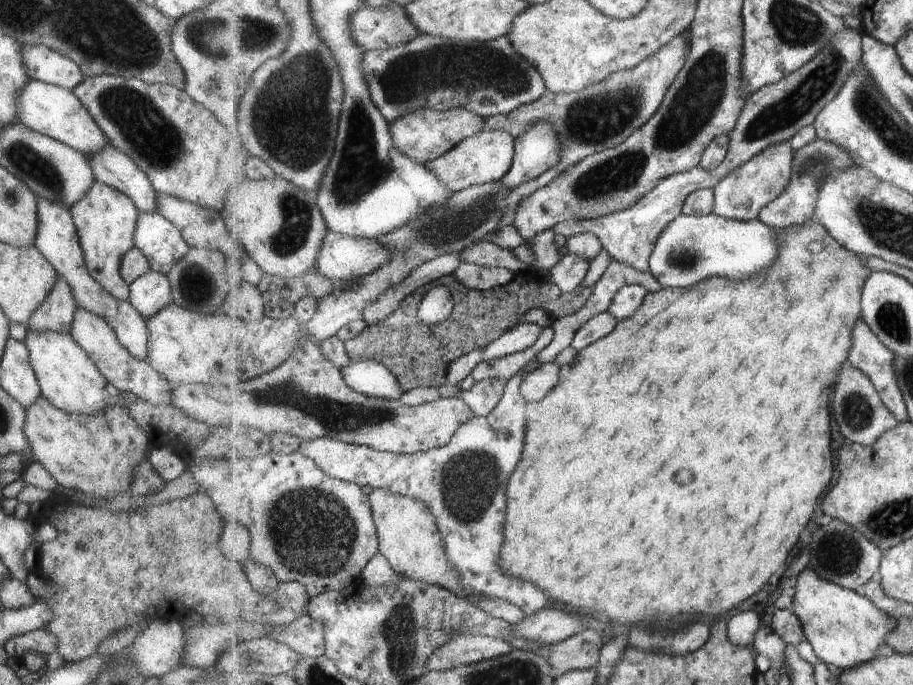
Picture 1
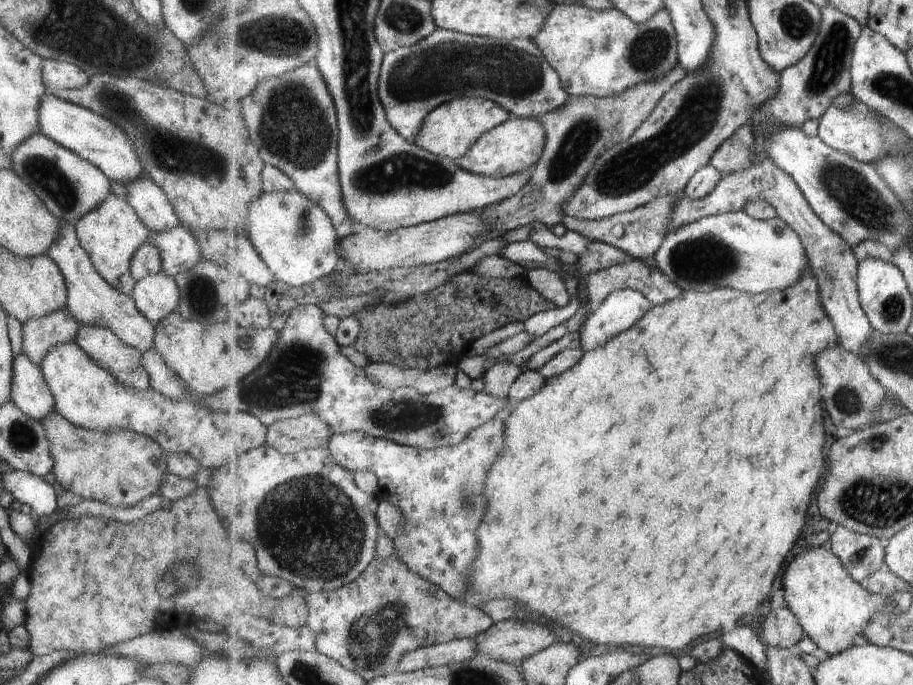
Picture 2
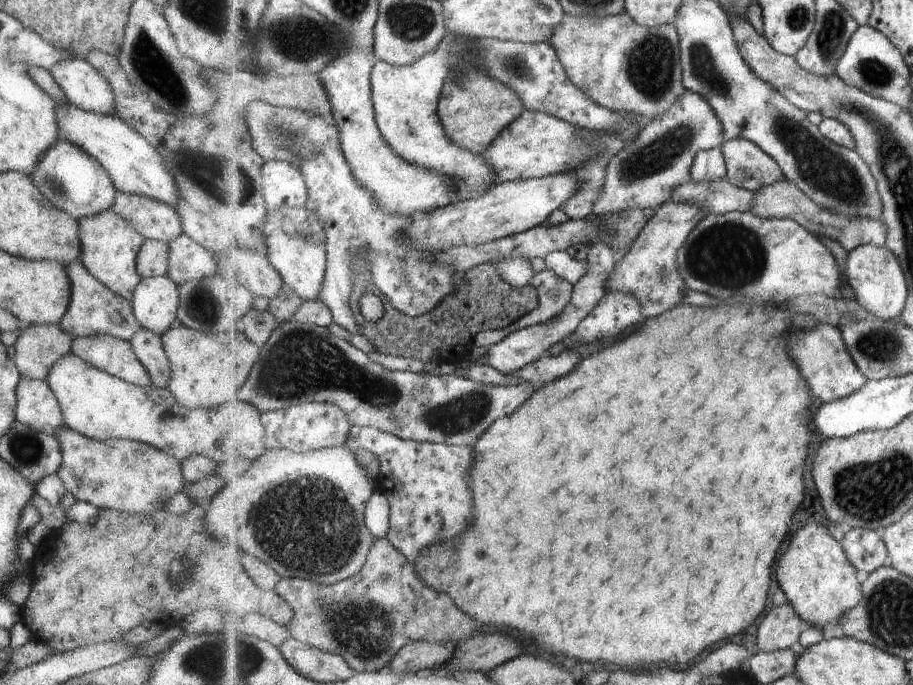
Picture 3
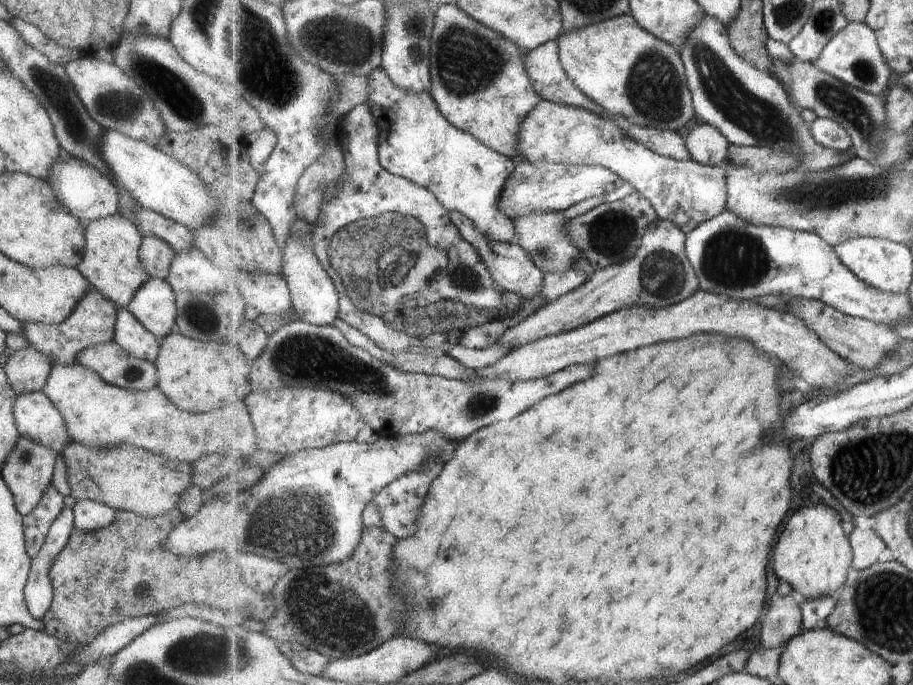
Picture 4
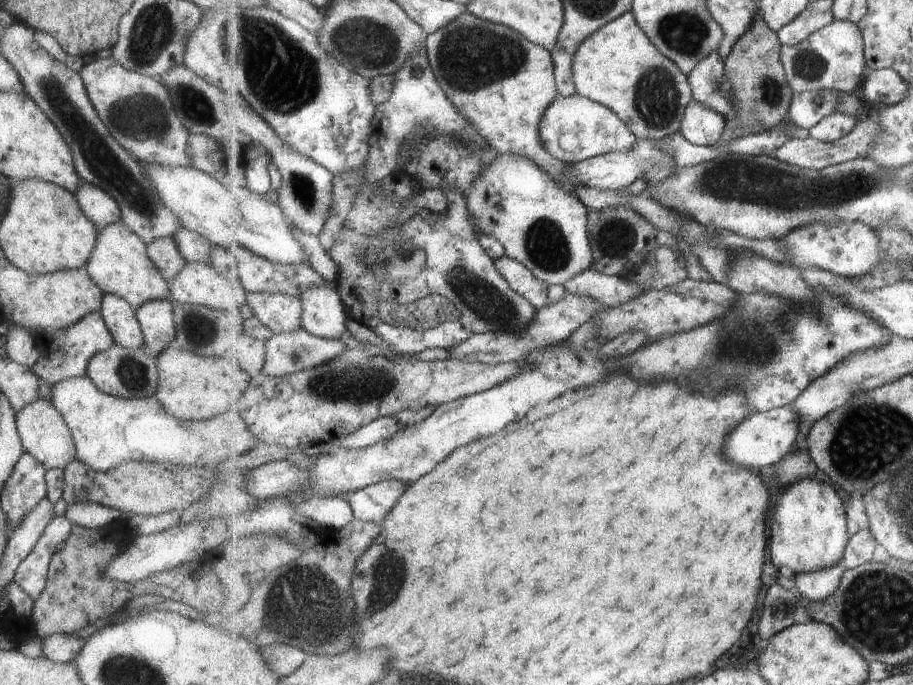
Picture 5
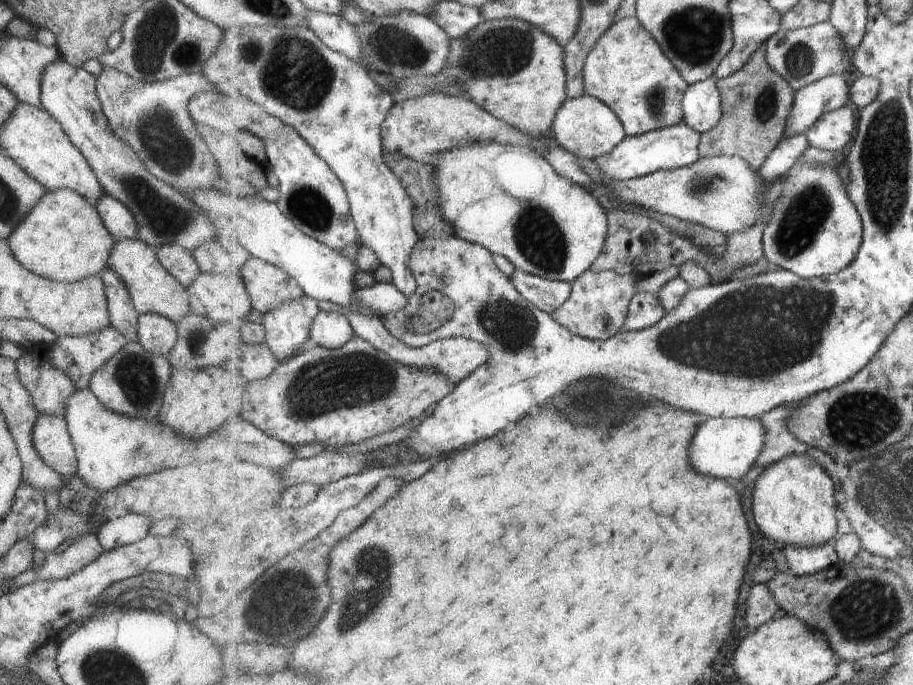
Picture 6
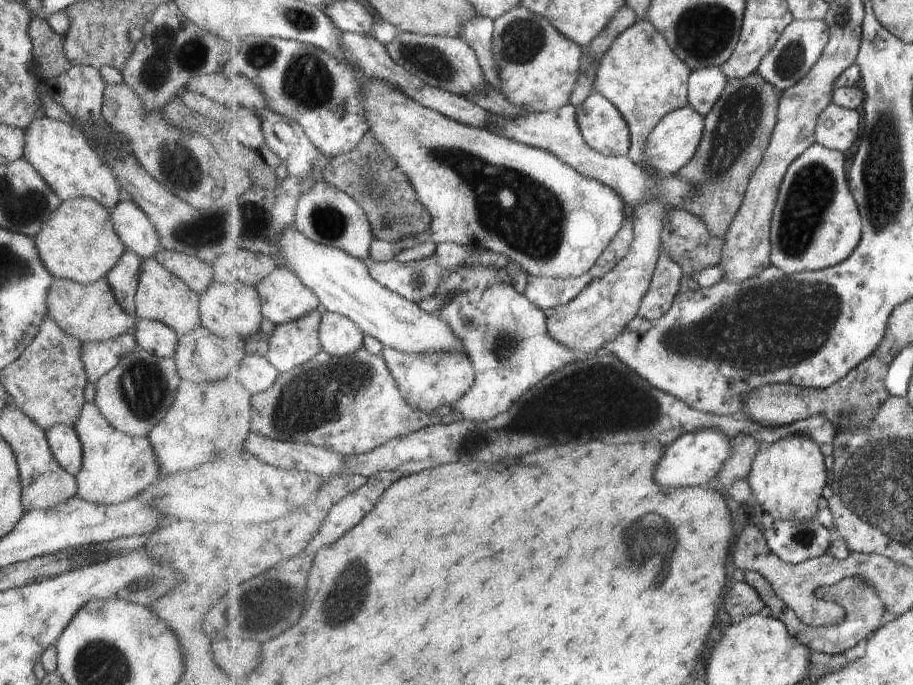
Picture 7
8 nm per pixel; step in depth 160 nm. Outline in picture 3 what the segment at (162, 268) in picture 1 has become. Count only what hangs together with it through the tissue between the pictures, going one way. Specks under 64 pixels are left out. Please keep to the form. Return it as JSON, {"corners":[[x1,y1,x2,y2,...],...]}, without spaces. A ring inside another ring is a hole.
{"corners":[[179,234,168,243,169,256,166,276,175,284,191,281,193,278,207,278,217,275,217,266,212,253]]}

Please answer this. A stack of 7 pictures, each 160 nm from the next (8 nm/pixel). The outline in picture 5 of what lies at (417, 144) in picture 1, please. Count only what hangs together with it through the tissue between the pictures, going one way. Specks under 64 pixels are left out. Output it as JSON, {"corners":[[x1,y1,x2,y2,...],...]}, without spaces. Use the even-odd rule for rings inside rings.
{"corners":[[465,11,462,17,449,22,448,25,443,25,437,32,429,33,426,49,435,78,443,90,493,149,501,155,519,155,531,159,555,179,566,173,569,165,573,165,566,164,551,154,540,139,543,113,559,95,554,58,550,50,531,42,531,39,520,35,519,31,483,20,469,11]]}

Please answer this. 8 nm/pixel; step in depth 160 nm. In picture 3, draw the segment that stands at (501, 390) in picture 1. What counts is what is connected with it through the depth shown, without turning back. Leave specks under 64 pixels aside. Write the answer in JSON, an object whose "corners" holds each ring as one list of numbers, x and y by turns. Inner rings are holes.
{"corners":[[599,240,599,242,589,244,588,247,586,261,589,264,589,270,587,270,587,276,583,276,574,285,575,290,569,306,557,318,553,318,551,324,542,323,519,330,511,334,508,338,505,338,500,344,491,346,483,358,487,362,487,365,501,372,503,375,513,374,513,372,517,372,521,368,526,368,529,364,546,356,551,346,567,340,571,334,575,334,579,330,581,324,583,324,583,320,591,315,591,312,595,310,595,306,606,296,606,283,616,264,612,250,605,242]]}

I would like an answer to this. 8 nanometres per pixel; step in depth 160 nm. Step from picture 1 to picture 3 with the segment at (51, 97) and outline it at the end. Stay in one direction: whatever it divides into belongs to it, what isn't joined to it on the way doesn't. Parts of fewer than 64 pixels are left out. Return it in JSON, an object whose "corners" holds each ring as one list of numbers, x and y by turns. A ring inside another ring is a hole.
{"corners":[[65,103,54,108,57,120,57,139,63,138,85,150,107,172,116,192,137,194,157,202,165,202,173,210,177,208,177,184,175,178,163,166,163,158,123,119,95,112,79,110,77,106]]}

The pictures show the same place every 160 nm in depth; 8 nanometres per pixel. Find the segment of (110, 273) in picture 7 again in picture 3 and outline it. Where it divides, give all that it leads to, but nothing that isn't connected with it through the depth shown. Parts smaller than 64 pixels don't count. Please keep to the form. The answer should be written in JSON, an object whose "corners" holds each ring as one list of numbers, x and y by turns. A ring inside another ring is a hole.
{"corners":[[137,328,129,344,137,361,151,378,151,385,166,388,169,381,169,362,162,350,160,336,145,328]]}

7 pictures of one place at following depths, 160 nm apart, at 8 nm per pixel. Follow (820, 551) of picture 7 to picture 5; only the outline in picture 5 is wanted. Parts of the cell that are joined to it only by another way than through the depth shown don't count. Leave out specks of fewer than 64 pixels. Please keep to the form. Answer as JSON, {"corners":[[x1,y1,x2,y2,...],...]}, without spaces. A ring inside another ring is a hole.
{"corners":[[841,562,830,569,795,575,795,590,805,603,822,603,837,592,847,571]]}

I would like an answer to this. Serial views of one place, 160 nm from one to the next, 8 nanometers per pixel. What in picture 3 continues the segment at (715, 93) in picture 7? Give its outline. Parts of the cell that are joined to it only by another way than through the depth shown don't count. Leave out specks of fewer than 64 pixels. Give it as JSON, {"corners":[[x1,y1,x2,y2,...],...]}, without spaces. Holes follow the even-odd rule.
{"corners":[[722,146,703,150,695,156,695,163,691,170,693,182,715,182,727,176,727,164]]}

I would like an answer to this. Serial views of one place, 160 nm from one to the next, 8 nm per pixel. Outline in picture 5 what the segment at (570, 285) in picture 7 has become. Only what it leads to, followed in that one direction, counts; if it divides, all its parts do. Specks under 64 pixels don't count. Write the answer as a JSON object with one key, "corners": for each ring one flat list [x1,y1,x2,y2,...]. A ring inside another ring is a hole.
{"corners":[[507,254,496,260,495,266,511,288,526,298,535,308,542,309,544,306,556,303,568,291,563,285,552,285,538,279,522,262]]}

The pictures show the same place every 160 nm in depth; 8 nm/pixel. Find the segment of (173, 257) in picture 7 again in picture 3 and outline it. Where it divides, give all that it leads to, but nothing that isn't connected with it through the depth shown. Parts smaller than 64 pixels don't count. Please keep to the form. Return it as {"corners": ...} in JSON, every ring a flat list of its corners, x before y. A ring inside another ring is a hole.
{"corners":[[144,239,135,258,135,269,141,279,165,276,168,268,168,252,167,243]]}

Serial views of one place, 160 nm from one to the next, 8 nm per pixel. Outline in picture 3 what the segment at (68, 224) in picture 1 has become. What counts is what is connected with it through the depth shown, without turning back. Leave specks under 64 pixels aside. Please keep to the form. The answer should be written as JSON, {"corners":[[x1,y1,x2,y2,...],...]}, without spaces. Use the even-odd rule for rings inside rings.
{"corners":[[73,260,64,266,69,281,71,282,71,294,67,311,57,324,59,330,67,332,73,338,87,338,87,336,109,335,129,341,131,334,140,328,135,320,130,302,113,294,102,286,81,264,80,260]]}

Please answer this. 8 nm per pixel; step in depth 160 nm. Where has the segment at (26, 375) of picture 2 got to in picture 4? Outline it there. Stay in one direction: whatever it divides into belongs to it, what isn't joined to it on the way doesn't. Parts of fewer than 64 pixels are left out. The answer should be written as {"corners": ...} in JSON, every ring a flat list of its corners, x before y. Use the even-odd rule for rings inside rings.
{"corners":[[41,391,16,396,12,414,20,436,55,454,65,450,70,439,63,418]]}

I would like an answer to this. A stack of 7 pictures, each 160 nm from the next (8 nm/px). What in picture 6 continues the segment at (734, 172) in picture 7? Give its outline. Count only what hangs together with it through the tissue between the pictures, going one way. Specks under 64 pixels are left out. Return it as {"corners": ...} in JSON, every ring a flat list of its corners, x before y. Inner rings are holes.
{"corners":[[766,42,742,69,717,82,722,94,723,116,713,130,701,135,700,155,703,158,721,155,743,157,759,169,784,138,796,90,770,67,766,59]]}

